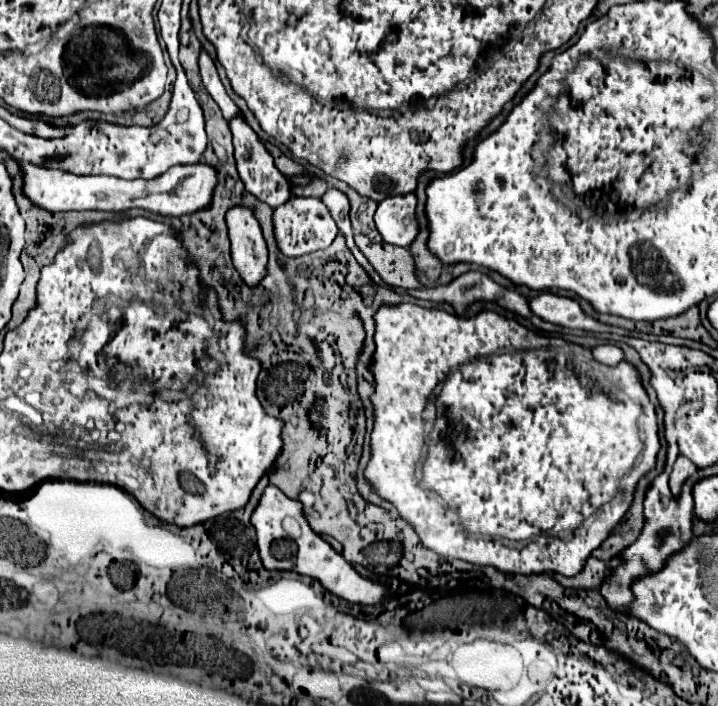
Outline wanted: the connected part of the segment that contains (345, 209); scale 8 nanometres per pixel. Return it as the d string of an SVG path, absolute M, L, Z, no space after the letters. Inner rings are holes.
M327 188L327 192L323 194L323 202L327 204L333 220L337 222L339 232L345 236L347 248L351 250L351 254L357 258L357 262L363 266L363 270L367 274L373 274L375 270L371 268L371 264L367 262L367 258L359 252L359 248L353 242L353 228L351 228L351 222L349 222L349 198L341 190L337 190L337 188Z

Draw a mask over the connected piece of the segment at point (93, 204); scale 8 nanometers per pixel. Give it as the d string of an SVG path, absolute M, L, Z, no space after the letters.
M19 162L25 172L23 192L41 208L51 212L67 210L105 210L123 212L129 208L143 208L167 216L183 216L205 208L217 188L217 168L211 164L179 164L153 180L123 180L115 176L77 176L61 170L47 170L29 162Z

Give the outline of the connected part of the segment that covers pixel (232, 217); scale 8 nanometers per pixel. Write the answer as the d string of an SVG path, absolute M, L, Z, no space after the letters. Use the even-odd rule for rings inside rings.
M241 204L233 206L227 210L225 220L235 268L249 286L259 284L261 276L265 276L267 246L261 234L261 226L253 216L253 210Z

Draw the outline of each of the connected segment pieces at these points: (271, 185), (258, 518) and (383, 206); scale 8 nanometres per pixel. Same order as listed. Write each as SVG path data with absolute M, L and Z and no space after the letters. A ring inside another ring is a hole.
M237 114L229 120L231 132L233 132L233 146L235 146L235 162L237 162L237 170L239 176L245 184L245 188L261 202L269 204L269 206L281 206L285 204L285 200L289 200L291 190L289 190L289 182L287 178L277 170L273 156L267 152L267 148L263 146L263 142L257 138L257 134L253 132L253 128L247 124L247 120Z
M269 484L259 500L259 506L255 508L251 516L251 524L257 530L257 546L259 556L263 560L263 566L267 570L293 570L311 578L317 578L329 592L335 596L353 602L353 604L381 604L387 598L389 586L385 582L375 582L369 578L359 576L353 566L343 558L343 554L335 552L329 542L325 542L313 528L309 526L303 504L299 500L287 498L277 486Z
M415 194L389 196L377 204L375 226L385 242L395 246L409 246L417 236L415 220Z

